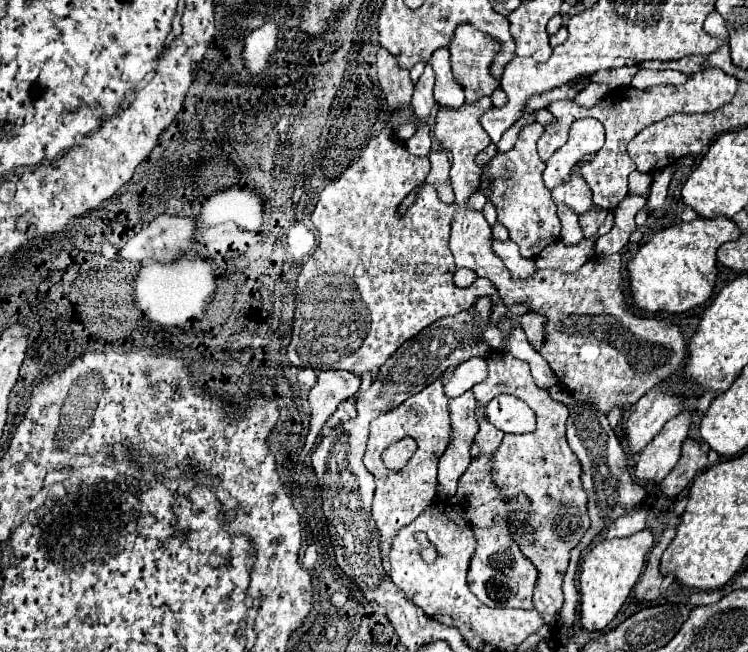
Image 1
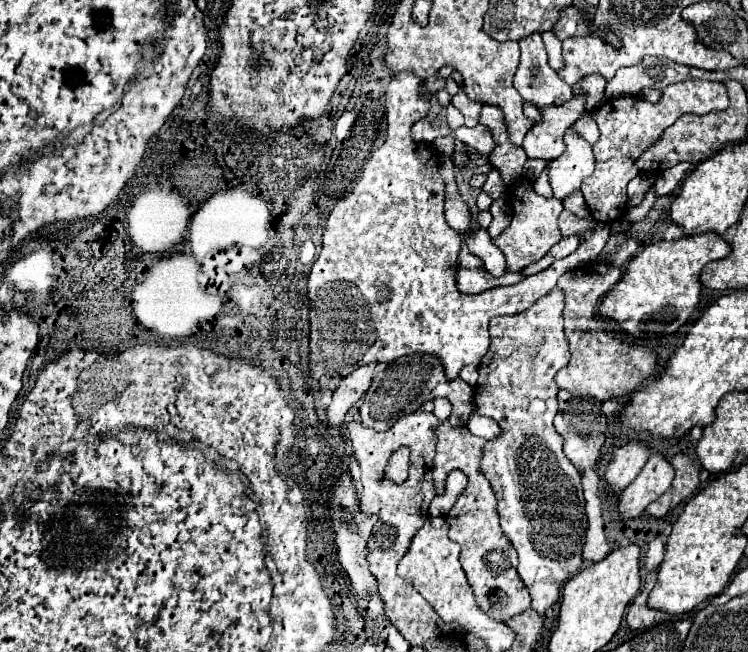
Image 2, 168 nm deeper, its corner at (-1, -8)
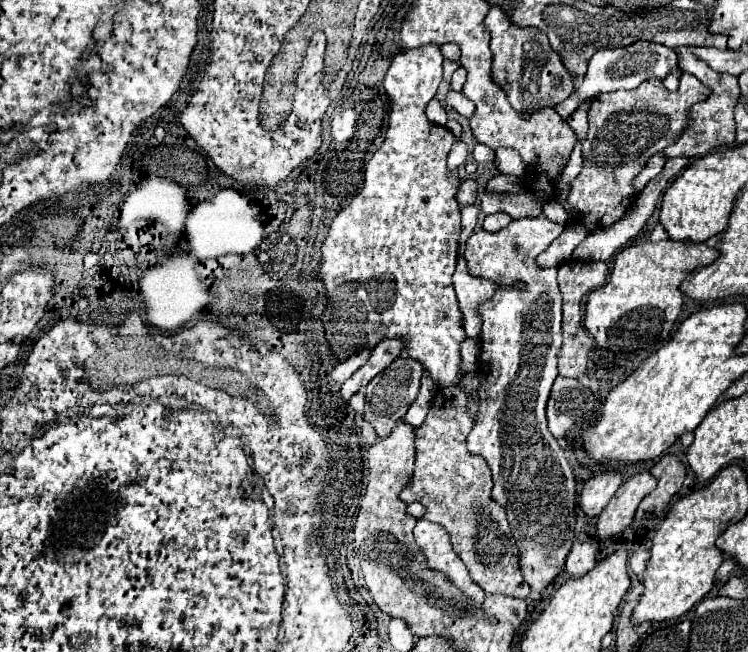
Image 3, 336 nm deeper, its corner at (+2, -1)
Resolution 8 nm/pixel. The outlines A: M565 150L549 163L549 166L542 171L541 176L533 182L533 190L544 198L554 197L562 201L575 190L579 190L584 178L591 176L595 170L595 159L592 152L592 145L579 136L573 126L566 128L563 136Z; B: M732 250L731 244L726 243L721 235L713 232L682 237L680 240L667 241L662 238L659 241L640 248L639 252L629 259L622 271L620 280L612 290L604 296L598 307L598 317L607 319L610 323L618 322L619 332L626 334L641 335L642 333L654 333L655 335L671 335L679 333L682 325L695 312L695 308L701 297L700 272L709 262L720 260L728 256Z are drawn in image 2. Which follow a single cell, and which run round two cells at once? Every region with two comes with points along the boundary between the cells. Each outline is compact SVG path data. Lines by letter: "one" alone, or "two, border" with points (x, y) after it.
A: two, border (548, 167), (547, 180), (553, 196)
B: one

